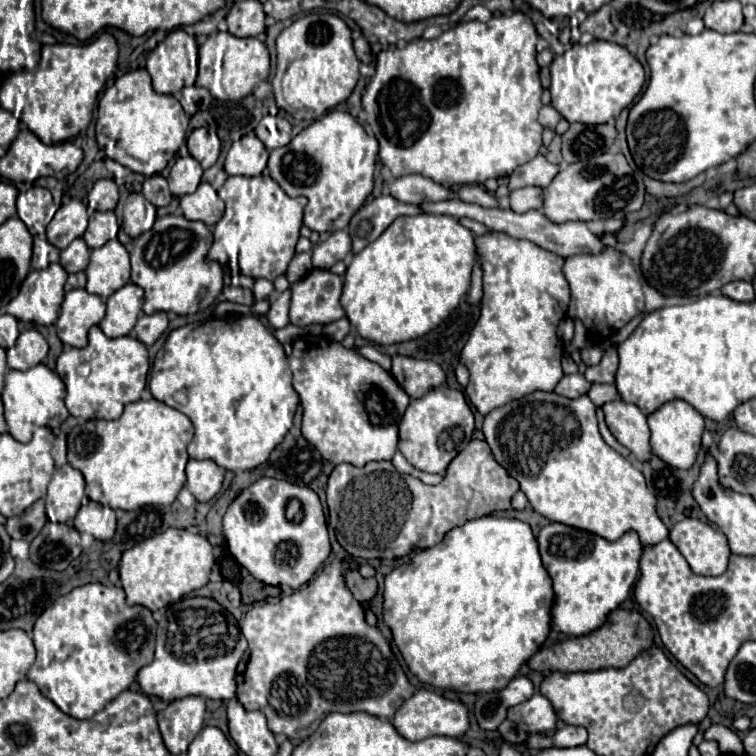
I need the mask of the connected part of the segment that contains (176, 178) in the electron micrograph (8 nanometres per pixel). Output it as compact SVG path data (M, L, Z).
M192 156L178 158L176 164L172 166L170 178L168 178L170 192L178 198L192 194L198 188L198 184L202 182L202 172L204 172L202 166Z

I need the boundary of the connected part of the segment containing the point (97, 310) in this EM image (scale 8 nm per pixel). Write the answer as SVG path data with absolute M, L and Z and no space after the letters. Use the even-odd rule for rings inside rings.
M84 288L70 290L64 296L60 316L56 320L58 338L66 346L84 348L88 344L88 330L98 324L106 314L106 306L100 296L86 292Z

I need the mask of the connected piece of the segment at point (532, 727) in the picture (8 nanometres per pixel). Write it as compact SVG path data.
M534 694L530 700L518 704L518 708L510 710L510 720L524 732L544 734L544 732L554 730L556 712L542 694Z

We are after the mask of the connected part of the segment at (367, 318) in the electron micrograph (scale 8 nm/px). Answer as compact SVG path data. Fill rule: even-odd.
M418 214L400 216L390 228L362 252L354 254L346 274L340 304L358 334L376 344L398 344L420 338L434 330L464 298L470 288L470 274L476 260L474 234L452 216Z

